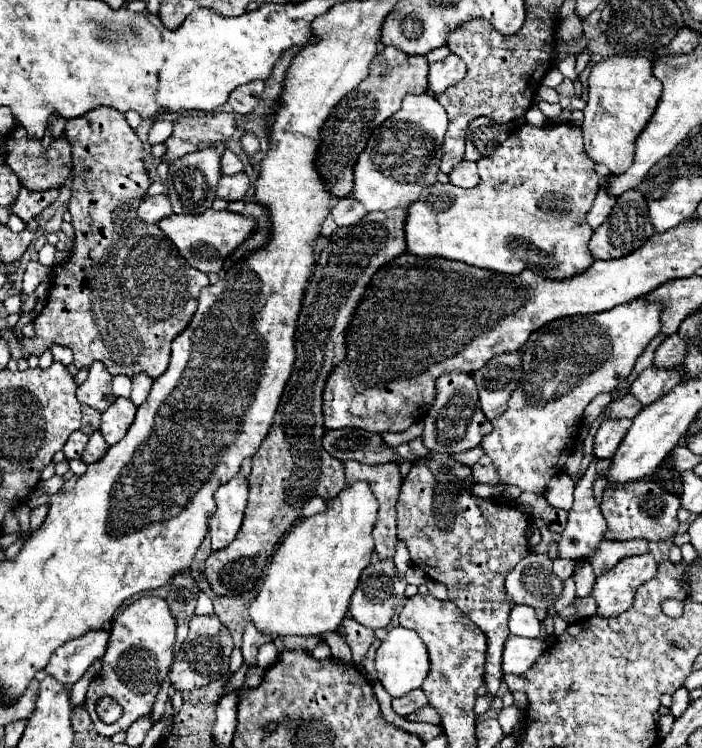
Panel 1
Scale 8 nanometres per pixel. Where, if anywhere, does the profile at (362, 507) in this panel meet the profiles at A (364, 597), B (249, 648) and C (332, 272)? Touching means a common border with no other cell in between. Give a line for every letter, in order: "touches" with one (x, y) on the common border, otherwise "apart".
A: touches (356, 586)
B: touches (260, 631)
C: touches (281, 541)

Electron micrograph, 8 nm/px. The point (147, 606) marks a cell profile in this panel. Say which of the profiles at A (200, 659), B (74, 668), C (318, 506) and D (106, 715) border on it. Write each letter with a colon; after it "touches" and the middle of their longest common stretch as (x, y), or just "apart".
A: touches (171, 663)
B: touches (107, 643)
C: apart
D: touches (116, 703)

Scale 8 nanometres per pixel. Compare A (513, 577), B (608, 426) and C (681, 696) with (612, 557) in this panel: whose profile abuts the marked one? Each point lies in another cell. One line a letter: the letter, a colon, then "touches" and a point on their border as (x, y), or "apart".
A: apart
B: apart
C: apart

